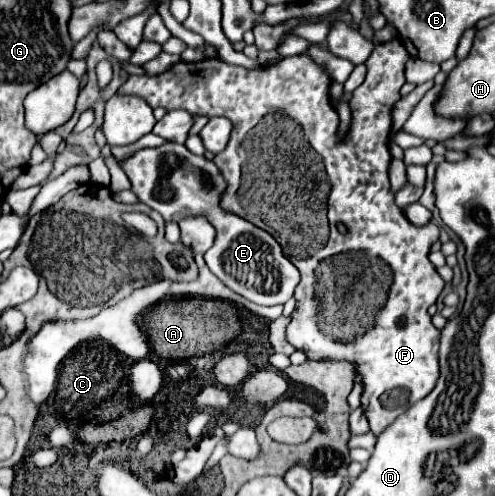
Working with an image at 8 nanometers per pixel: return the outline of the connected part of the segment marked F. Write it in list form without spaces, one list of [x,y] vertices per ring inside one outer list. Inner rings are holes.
[[[392,39],[392,41],[388,41],[388,43],[386,43],[386,45],[376,45],[376,47],[374,47],[374,51],[372,51],[372,53],[370,53],[370,57],[368,57],[368,61],[366,61],[366,67],[368,67],[368,73],[366,73],[366,81],[364,81],[364,85],[360,85],[360,87],[358,87],[358,89],[356,89],[356,91],[354,91],[354,95],[352,95],[352,99],[350,99],[350,107],[352,107],[352,115],[354,115],[354,121],[352,121],[352,129],[350,129],[350,131],[348,131],[348,137],[346,137],[346,139],[342,139],[342,141],[340,141],[340,143],[338,143],[338,137],[336,137],[336,129],[338,129],[338,121],[340,121],[340,119],[338,119],[338,113],[336,113],[336,109],[334,109],[334,105],[332,105],[332,99],[330,99],[330,97],[328,97],[328,87],[330,87],[330,83],[332,83],[332,81],[330,81],[330,79],[328,79],[328,71],[326,71],[326,69],[324,69],[324,67],[322,67],[322,65],[318,65],[318,63],[316,63],[316,61],[314,61],[314,59],[312,59],[312,57],[310,57],[310,55],[308,55],[308,53],[300,53],[300,55],[292,55],[292,57],[284,57],[284,59],[280,59],[280,61],[276,61],[276,63],[274,63],[274,65],[264,65],[264,67],[258,67],[258,69],[246,69],[246,67],[236,67],[236,65],[228,65],[228,63],[224,63],[224,61],[220,61],[220,59],[218,59],[218,57],[212,57],[212,59],[204,59],[204,61],[198,61],[198,63],[184,63],[184,61],[182,61],[182,63],[176,63],[176,65],[172,65],[172,67],[170,67],[170,69],[166,69],[166,71],[164,71],[164,73],[162,73],[162,74],[160,74],[160,75],[157,75],[157,76],[154,76],[154,77],[148,77],[148,76],[140,76],[140,77],[139,77],[139,76],[136,76],[136,75],[131,75],[131,76],[130,76],[130,77],[129,77],[129,78],[128,78],[128,79],[127,79],[127,81],[126,81],[126,83],[124,83],[124,85],[122,85],[122,87],[120,87],[120,89],[118,89],[118,95],[136,95],[136,97],[142,97],[142,99],[144,99],[144,101],[146,101],[146,103],[150,103],[150,107],[152,107],[152,109],[156,109],[156,107],[162,107],[162,109],[166,109],[166,111],[174,111],[174,109],[184,109],[184,111],[188,111],[188,113],[190,113],[190,115],[194,115],[194,117],[196,117],[196,115],[204,115],[204,117],[209,117],[209,118],[210,118],[210,117],[212,117],[212,115],[220,115],[220,117],[226,117],[226,119],[230,119],[230,121],[232,121],[232,125],[234,125],[234,129],[232,129],[232,135],[230,135],[230,140],[229,140],[229,142],[228,142],[228,145],[227,145],[227,146],[226,146],[226,148],[225,148],[225,150],[223,150],[223,151],[222,151],[222,152],[220,152],[220,153],[218,153],[218,154],[217,154],[217,155],[216,155],[216,156],[215,156],[215,157],[214,157],[214,158],[213,158],[213,160],[212,160],[212,161],[213,161],[213,162],[214,162],[214,163],[215,163],[215,164],[216,164],[216,165],[217,165],[217,167],[218,167],[218,168],[219,168],[219,170],[220,170],[220,172],[221,172],[221,174],[222,174],[222,175],[223,175],[223,177],[224,177],[224,179],[225,179],[225,180],[226,180],[226,181],[227,181],[227,182],[228,182],[228,187],[227,187],[227,189],[226,189],[226,191],[225,191],[225,192],[224,192],[224,194],[223,194],[223,195],[222,195],[222,198],[221,198],[221,201],[220,201],[220,205],[221,205],[221,207],[222,207],[222,208],[223,208],[223,209],[224,209],[224,211],[228,211],[228,213],[234,213],[234,215],[238,215],[238,217],[242,217],[242,219],[246,219],[246,221],[250,221],[250,223],[254,223],[254,225],[256,225],[256,227],[260,227],[260,229],[264,229],[264,231],[268,231],[268,233],[270,233],[270,235],[272,235],[272,237],[274,237],[274,239],[276,239],[276,241],[278,241],[278,243],[280,243],[280,245],[282,245],[282,251],[284,251],[284,255],[286,255],[286,259],[290,259],[290,261],[292,261],[292,263],[294,263],[294,265],[296,265],[296,267],[298,267],[298,269],[300,269],[300,273],[302,273],[302,279],[300,279],[300,283],[298,283],[298,287],[296,287],[296,293],[294,293],[294,297],[296,297],[296,301],[298,301],[298,305],[296,305],[296,311],[294,311],[294,313],[292,313],[292,321],[290,321],[290,325],[288,325],[288,329],[286,329],[286,337],[288,337],[288,343],[290,343],[290,345],[294,345],[294,347],[296,347],[296,349],[298,349],[298,351],[302,351],[302,353],[306,353],[306,357],[308,357],[308,359],[316,359],[316,361],[324,361],[324,359],[342,359],[342,361],[350,361],[350,363],[354,363],[354,367],[356,367],[356,371],[358,371],[358,375],[360,375],[360,377],[362,377],[362,381],[364,381],[364,395],[362,395],[362,405],[364,405],[364,409],[366,409],[366,417],[368,417],[368,421],[370,421],[370,429],[372,429],[372,431],[374,431],[374,433],[376,433],[376,435],[380,435],[380,433],[382,433],[382,431],[384,431],[384,429],[386,429],[386,427],[388,427],[388,425],[392,425],[392,423],[394,423],[394,421],[396,421],[396,417],[400,417],[400,415],[402,415],[402,413],[406,413],[406,411],[408,411],[408,407],[412,407],[412,405],[414,405],[414,403],[416,403],[416,401],[420,401],[420,399],[424,399],[424,397],[426,397],[426,395],[428,395],[428,393],[430,393],[430,391],[432,391],[432,389],[434,389],[434,387],[436,387],[436,381],[438,381],[438,377],[440,377],[440,367],[438,367],[438,347],[440,347],[440,345],[438,345],[438,341],[440,341],[440,331],[438,331],[438,329],[436,329],[436,327],[434,327],[434,325],[432,325],[432,317],[430,317],[430,315],[428,315],[428,307],[430,307],[430,305],[434,305],[434,303],[436,303],[436,299],[438,299],[438,295],[440,295],[440,293],[442,293],[442,289],[444,289],[444,281],[442,281],[442,279],[440,279],[440,275],[438,275],[438,273],[436,273],[436,269],[434,269],[434,265],[432,265],[432,263],[430,263],[430,261],[428,261],[428,251],[430,251],[430,247],[432,247],[432,243],[434,243],[434,241],[436,241],[436,239],[438,239],[438,227],[436,227],[436,225],[432,225],[432,223],[428,223],[428,225],[424,225],[424,227],[414,227],[414,225],[412,225],[412,223],[408,223],[408,219],[406,219],[406,217],[404,217],[404,213],[402,213],[402,211],[400,211],[400,209],[398,209],[398,207],[396,207],[396,203],[394,203],[394,195],[392,195],[392,193],[390,193],[390,187],[388,187],[388,165],[390,165],[390,159],[392,159],[392,157],[390,157],[390,151],[388,151],[388,133],[390,133],[390,125],[392,125],[392,119],[390,119],[390,111],[392,111],[392,105],[394,105],[394,103],[396,103],[396,101],[398,101],[398,99],[400,99],[400,87],[402,87],[402,85],[404,85],[404,83],[406,83],[406,77],[404,77],[404,69],[406,69],[406,61],[408,61],[408,59],[410,59],[410,55],[408,55],[408,51],[404,51],[404,45],[402,45],[402,43],[400,43],[400,41],[398,41],[398,39]],[[336,223],[344,223],[344,225],[346,225],[346,227],[348,227],[348,233],[346,233],[346,234],[341,234],[341,233],[338,233],[338,231],[336,231]],[[342,252],[348,252],[348,277],[346,277],[346,275],[344,275],[344,257],[346,257],[346,255],[344,255],[344,253],[342,253]],[[390,391],[396,391],[396,393],[398,393],[398,399],[386,399],[386,397],[390,397]]]

